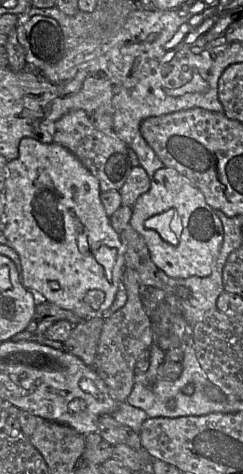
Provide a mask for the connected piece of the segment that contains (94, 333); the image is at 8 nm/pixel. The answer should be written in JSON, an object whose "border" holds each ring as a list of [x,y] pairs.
{"border":[[[103,317],[80,320],[63,342],[63,350],[79,357],[86,365],[93,366],[103,324]]]}

